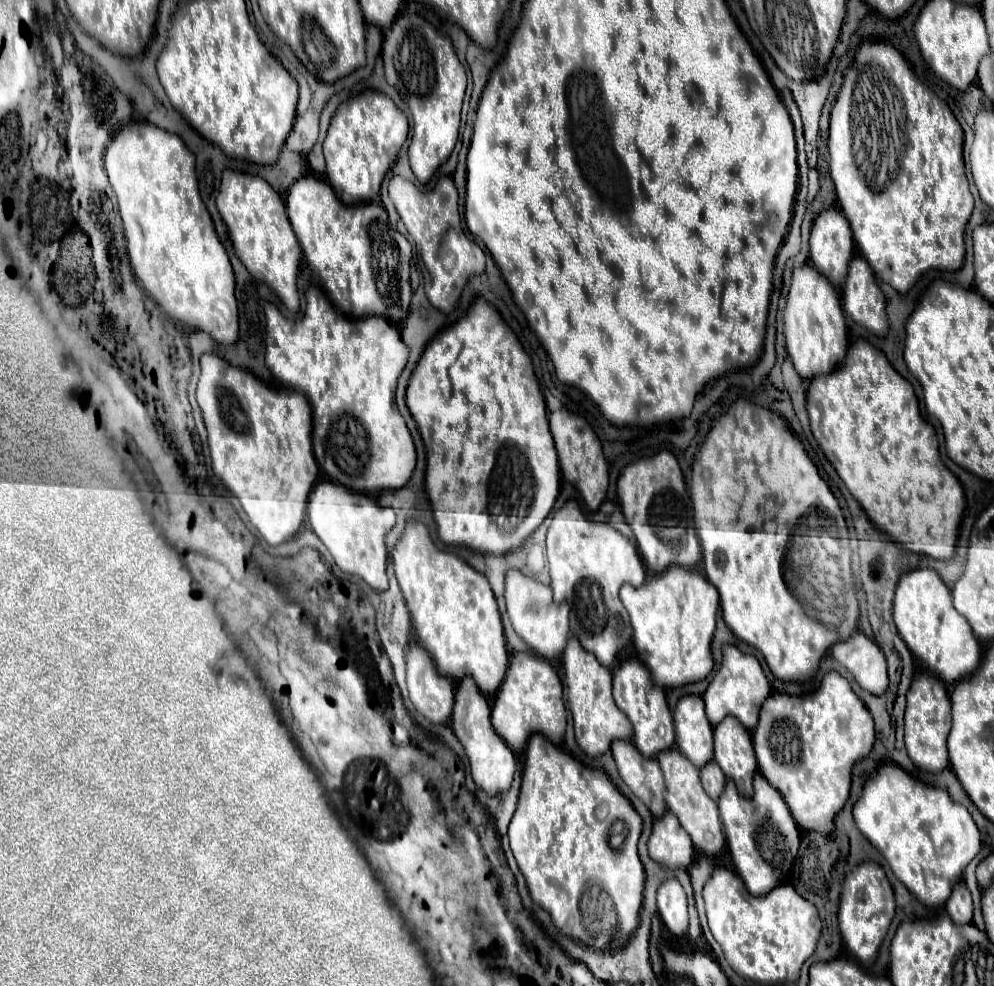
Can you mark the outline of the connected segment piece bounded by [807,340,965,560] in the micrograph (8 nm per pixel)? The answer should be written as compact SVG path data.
M867 340L853 342L849 346L845 364L839 370L817 376L809 382L807 412L815 440L819 442L827 460L833 464L853 498L861 504L869 520L875 524L875 528L883 530L893 540L919 540L897 542L911 552L921 552L935 560L951 560L957 552L957 532L965 508L963 486L941 462L937 450L937 434L921 418L913 386L889 364L885 354L875 350Z

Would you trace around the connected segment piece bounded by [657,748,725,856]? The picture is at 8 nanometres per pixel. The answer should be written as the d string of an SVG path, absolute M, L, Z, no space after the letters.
M671 748L667 752L661 752L657 756L663 776L665 776L665 784L667 784L667 808L677 816L677 820L681 822L681 826L689 832L695 848L699 848L701 852L715 856L723 850L725 846L725 836L723 836L723 826L719 820L719 810L717 810L717 802L711 800L701 786L699 780L699 770L677 750Z

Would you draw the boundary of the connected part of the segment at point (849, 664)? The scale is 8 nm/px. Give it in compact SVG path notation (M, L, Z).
M855 632L851 638L831 648L833 658L845 666L855 682L869 694L881 696L887 690L887 662L879 646L863 632Z

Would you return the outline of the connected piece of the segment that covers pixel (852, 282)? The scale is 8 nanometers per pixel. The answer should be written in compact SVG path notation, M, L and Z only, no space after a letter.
M855 256L849 264L849 276L843 284L843 308L857 324L865 326L875 336L887 336L889 320L885 296L879 290L869 264L861 256Z

